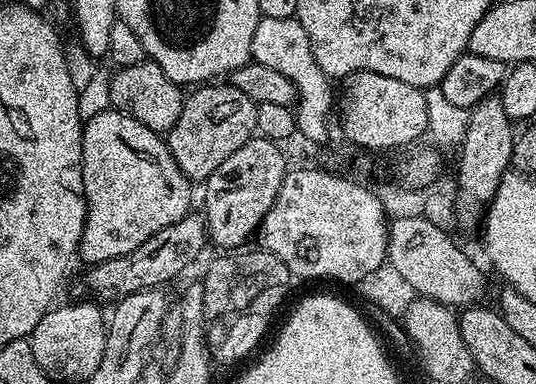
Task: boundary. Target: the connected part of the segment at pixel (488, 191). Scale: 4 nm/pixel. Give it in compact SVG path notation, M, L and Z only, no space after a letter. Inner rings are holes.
M497 96L484 99L469 111L464 122L464 133L458 154L458 188L454 190L459 221L472 224L481 217L486 205L494 198L503 174L512 166L512 148L516 130L504 112Z

